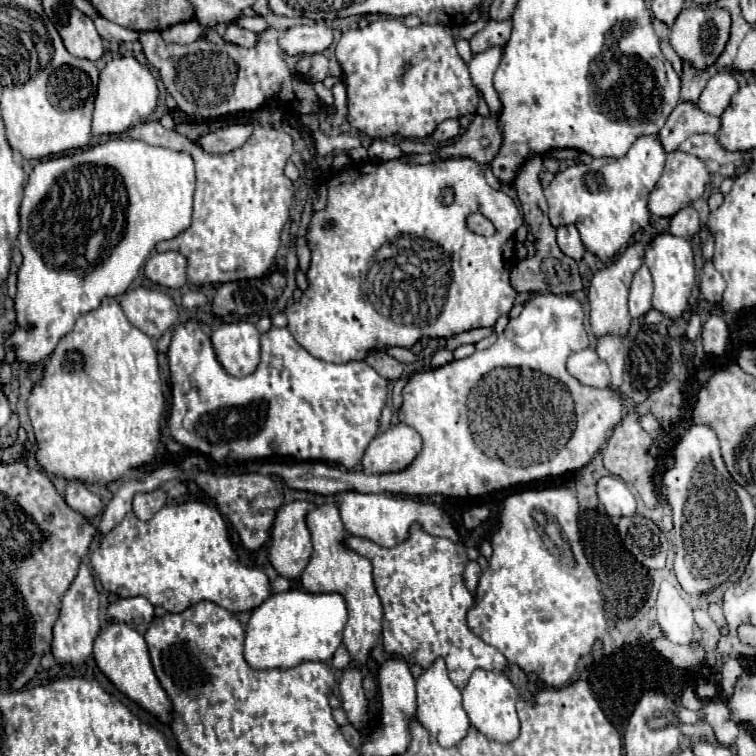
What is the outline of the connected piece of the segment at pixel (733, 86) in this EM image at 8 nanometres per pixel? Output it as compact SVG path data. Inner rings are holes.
M732 71L716 73L708 81L706 89L702 91L698 105L700 105L700 109L704 113L710 113L710 115L720 117L726 111L726 107L730 105L732 97L734 97L734 93L738 89L740 89L740 83L738 83L738 79L736 79L736 75Z

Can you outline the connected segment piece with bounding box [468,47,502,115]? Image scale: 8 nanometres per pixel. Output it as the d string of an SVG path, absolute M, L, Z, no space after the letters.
M490 47L484 53L474 55L474 59L468 65L470 67L470 77L472 77L474 85L478 89L482 89L482 97L486 99L492 115L498 115L500 109L502 109L500 97L498 97L498 93L494 89L494 83L492 83L492 77L496 73L498 65L500 65L500 59L502 59L502 47Z

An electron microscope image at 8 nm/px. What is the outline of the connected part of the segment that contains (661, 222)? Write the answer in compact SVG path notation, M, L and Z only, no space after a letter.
M656 219L656 223L652 223L650 231L644 231L640 241L634 243L632 247L628 247L622 255L618 255L610 265L606 265L604 269L600 269L598 273L594 273L590 287L588 287L588 301L590 301L590 327L594 331L596 337L604 335L604 333L618 333L618 335L626 335L628 327L630 327L630 315L628 315L628 287L632 281L634 271L642 265L644 261L644 249L648 247L652 235L668 231L668 219Z

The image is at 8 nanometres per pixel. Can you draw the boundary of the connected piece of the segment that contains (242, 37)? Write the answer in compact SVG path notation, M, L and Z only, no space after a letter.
M230 25L226 29L226 33L222 35L224 41L230 41L230 43L236 43L240 47L252 47L256 41L258 41L258 35L252 33L252 31L246 31L242 27L236 27L236 25Z

